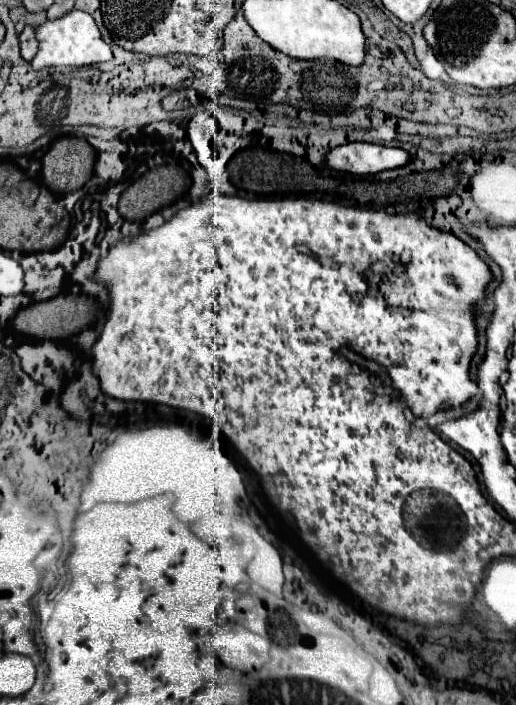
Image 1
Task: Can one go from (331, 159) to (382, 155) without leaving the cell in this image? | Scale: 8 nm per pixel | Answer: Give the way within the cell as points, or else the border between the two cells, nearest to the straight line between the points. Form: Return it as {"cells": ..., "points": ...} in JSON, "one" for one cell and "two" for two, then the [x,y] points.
{"cells":"one","points":[[349,151],[361,163],[386,157]]}

